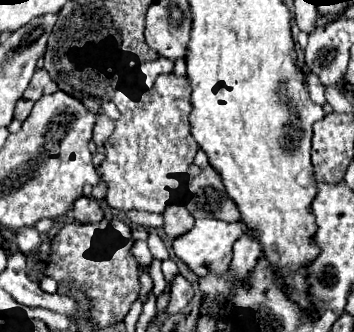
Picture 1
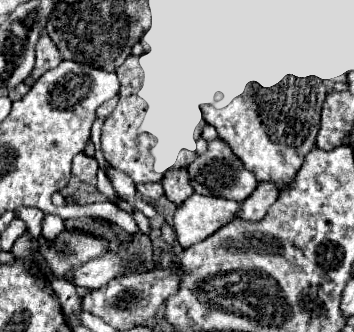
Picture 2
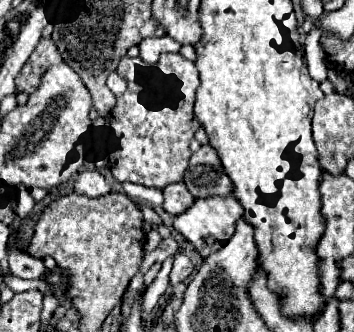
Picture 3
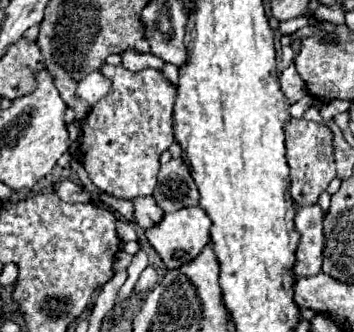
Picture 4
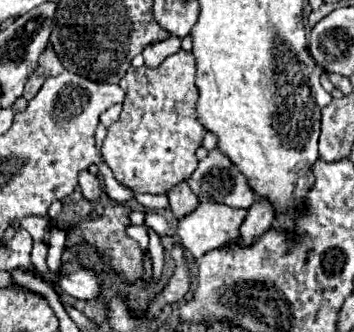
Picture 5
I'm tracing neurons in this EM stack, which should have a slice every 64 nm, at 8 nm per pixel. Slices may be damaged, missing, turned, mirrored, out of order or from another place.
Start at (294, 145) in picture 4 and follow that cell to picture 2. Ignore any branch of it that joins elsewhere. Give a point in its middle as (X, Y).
(340, 111)

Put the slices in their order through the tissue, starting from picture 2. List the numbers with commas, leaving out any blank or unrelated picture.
2, 5, 1, 3, 4

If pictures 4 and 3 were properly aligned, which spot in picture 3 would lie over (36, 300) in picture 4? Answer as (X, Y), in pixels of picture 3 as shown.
(73, 297)

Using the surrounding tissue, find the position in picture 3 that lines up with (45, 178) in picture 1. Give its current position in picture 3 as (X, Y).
(47, 149)

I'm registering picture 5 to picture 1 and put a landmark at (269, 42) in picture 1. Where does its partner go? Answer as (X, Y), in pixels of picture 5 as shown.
(277, 26)

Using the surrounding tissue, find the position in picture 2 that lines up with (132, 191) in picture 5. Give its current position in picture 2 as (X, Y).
(128, 182)

